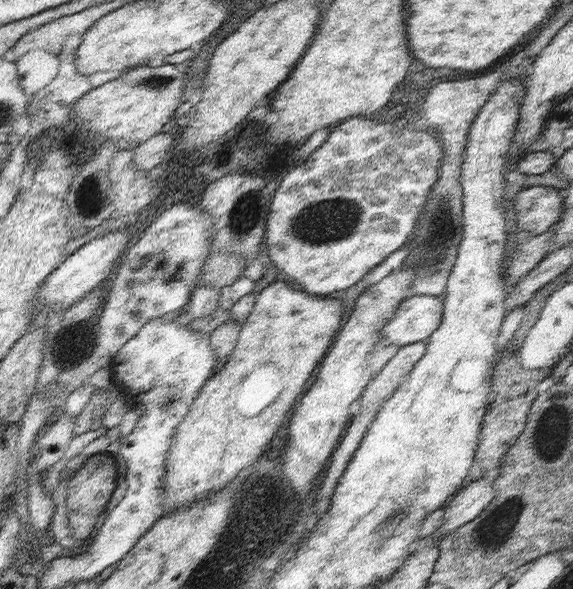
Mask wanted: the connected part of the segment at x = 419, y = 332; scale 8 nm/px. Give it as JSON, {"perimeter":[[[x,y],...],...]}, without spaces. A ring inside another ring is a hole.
{"perimeter":[[[411,294],[395,308],[393,317],[382,326],[381,344],[396,345],[427,340],[439,327],[444,308],[440,296]]]}

